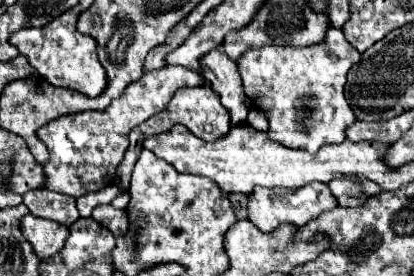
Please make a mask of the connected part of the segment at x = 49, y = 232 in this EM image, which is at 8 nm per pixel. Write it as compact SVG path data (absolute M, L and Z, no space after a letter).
M31 213L21 219L21 231L37 251L39 259L49 259L51 255L59 253L69 235L69 229L61 227L61 223L37 219Z

